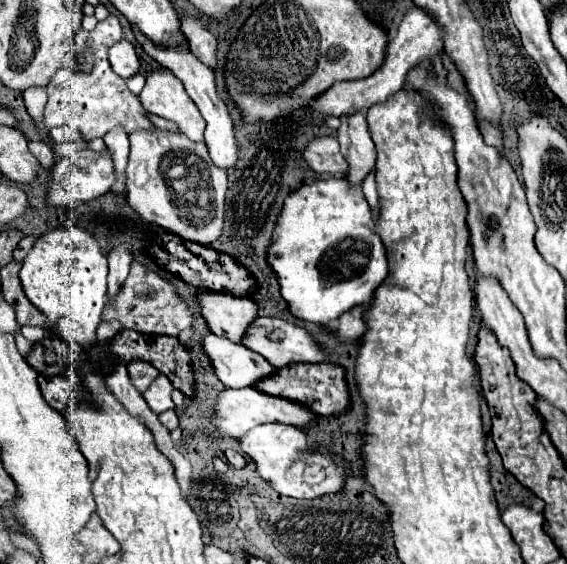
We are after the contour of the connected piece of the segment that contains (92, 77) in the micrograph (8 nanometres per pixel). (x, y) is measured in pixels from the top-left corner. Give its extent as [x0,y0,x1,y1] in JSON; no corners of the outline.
[45,16,153,142]

